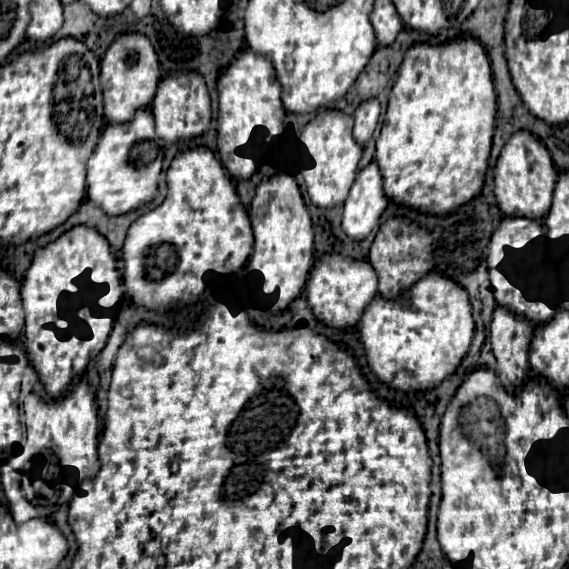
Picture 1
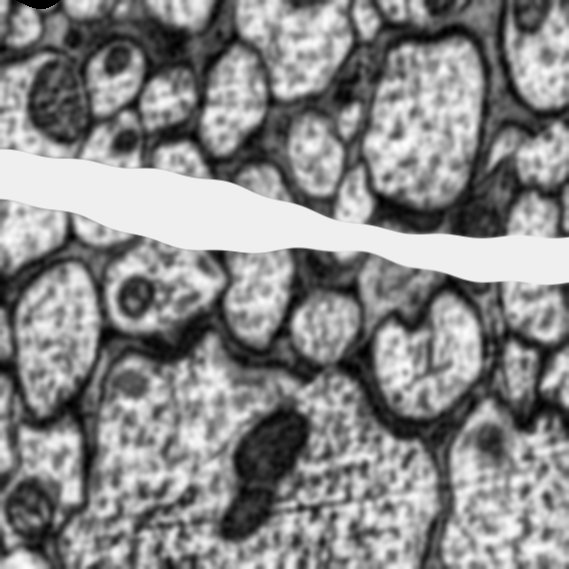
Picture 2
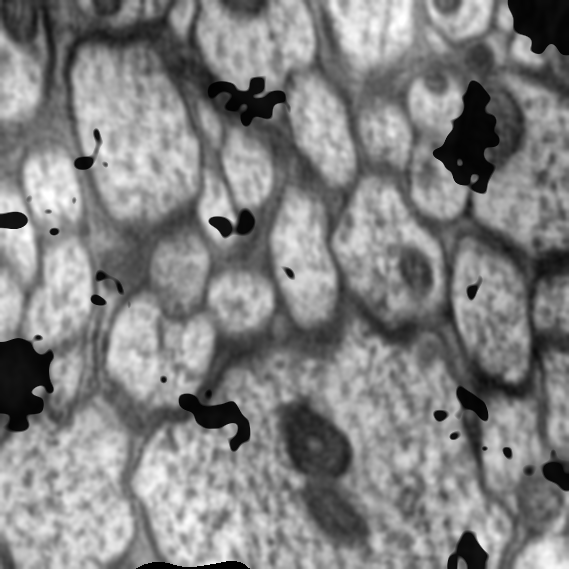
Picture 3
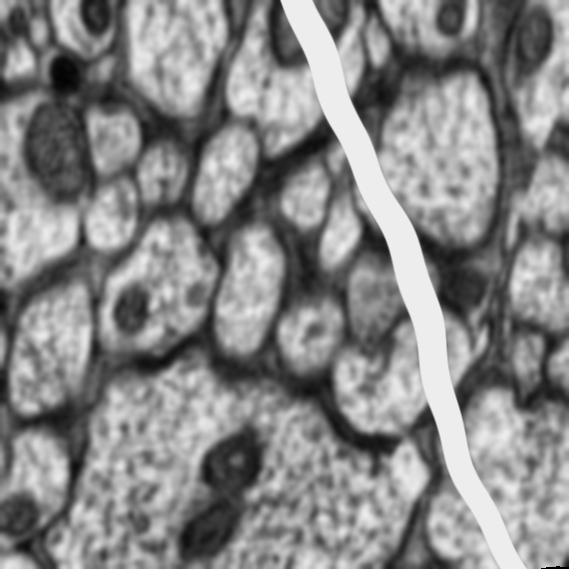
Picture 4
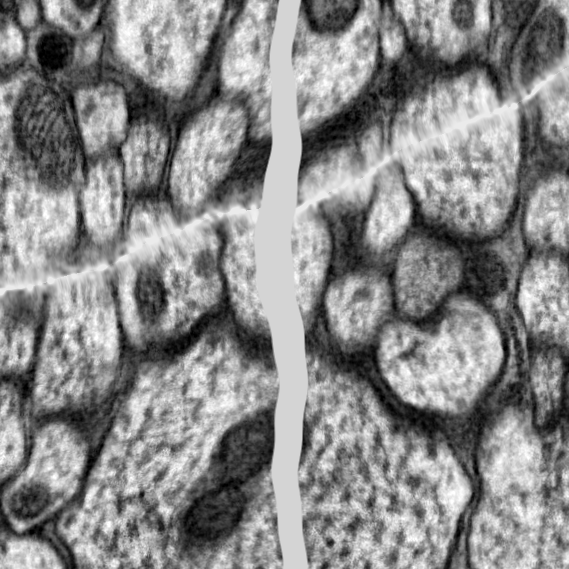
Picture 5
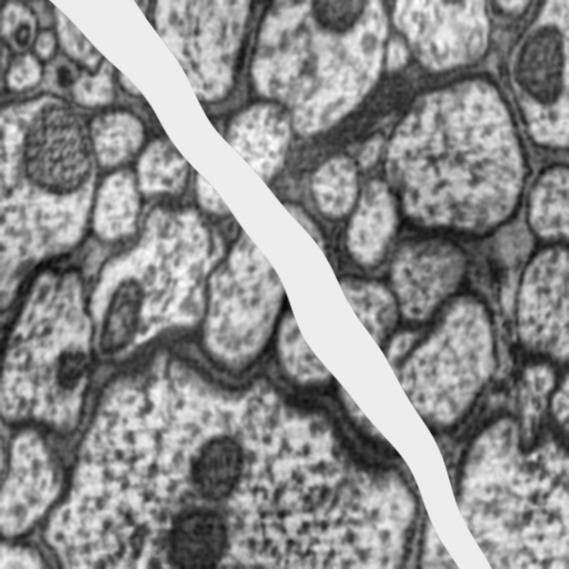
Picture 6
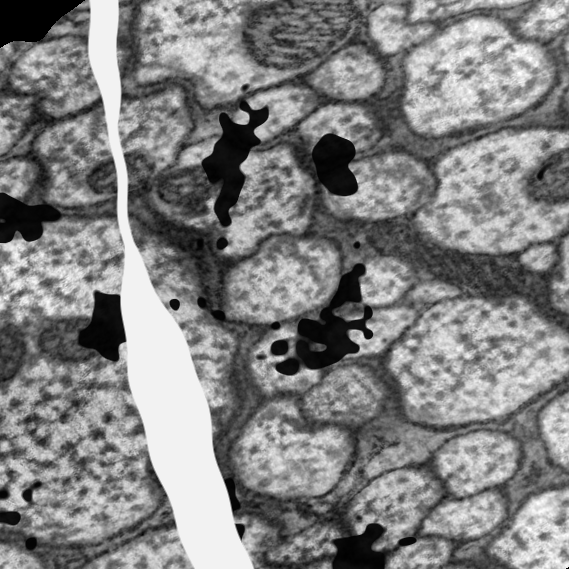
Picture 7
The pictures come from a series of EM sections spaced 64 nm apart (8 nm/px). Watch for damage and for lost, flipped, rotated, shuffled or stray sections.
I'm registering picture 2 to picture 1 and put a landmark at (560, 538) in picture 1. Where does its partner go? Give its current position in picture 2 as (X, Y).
(561, 543)

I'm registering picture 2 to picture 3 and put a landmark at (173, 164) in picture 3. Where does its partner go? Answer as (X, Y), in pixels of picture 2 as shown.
(392, 168)

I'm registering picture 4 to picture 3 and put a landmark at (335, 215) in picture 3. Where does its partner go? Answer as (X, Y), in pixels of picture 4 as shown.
(216, 244)

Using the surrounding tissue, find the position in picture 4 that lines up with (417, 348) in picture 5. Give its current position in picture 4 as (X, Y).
(370, 381)

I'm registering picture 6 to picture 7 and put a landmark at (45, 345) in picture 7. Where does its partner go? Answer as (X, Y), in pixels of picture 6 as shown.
(209, 500)

